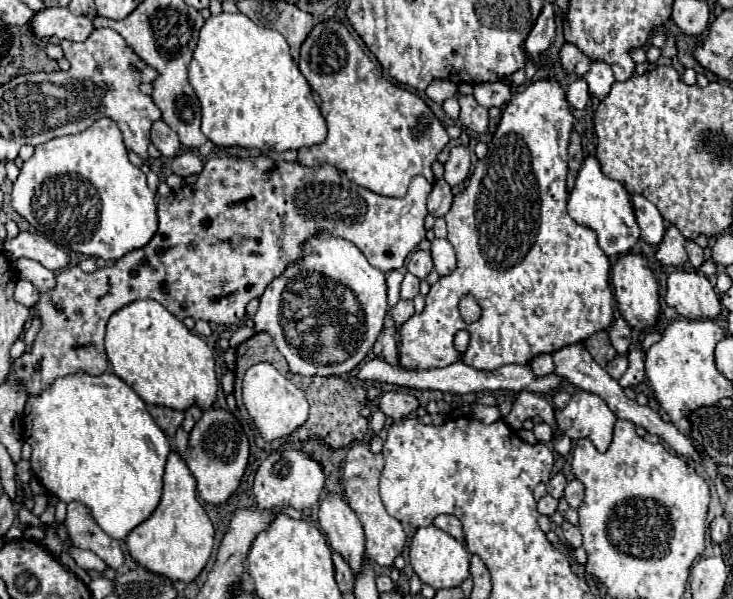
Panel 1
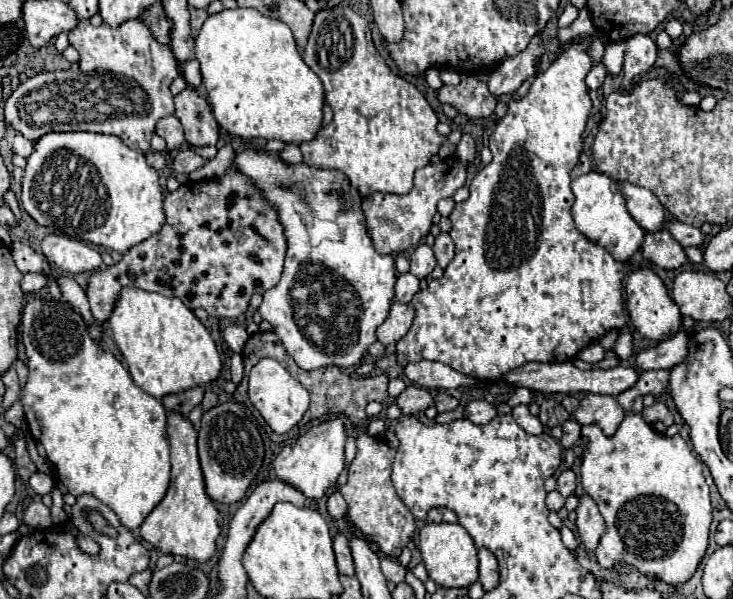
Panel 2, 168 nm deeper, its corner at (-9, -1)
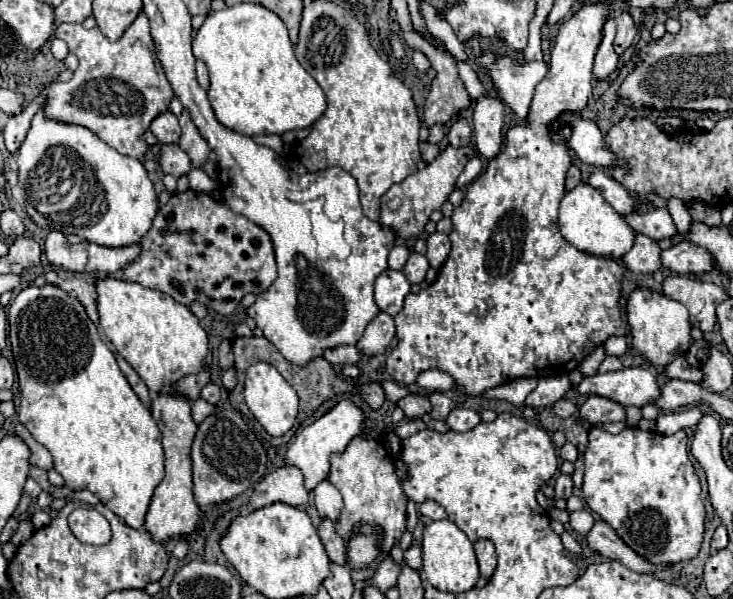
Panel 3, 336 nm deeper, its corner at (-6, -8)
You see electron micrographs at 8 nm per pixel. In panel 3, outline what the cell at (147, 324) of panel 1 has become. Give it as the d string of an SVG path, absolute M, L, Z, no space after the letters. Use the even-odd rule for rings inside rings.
M114 278L98 280L98 312L100 312L100 328L104 336L114 344L114 348L124 356L124 360L138 372L138 376L146 382L150 394L160 394L162 388L172 386L180 376L190 376L200 372L206 366L208 354L208 336L200 326L198 318L188 310L188 306L178 304L172 296L162 294L158 290L144 288L136 282L122 282Z

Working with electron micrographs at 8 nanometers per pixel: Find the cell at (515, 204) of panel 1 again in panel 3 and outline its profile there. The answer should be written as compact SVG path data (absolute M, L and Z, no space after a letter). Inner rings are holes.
M596 4L596 6L582 6L568 22L564 22L560 26L560 32L554 40L554 48L550 52L550 64L548 64L548 74L544 76L544 80L536 86L536 92L534 92L534 98L532 98L532 104L530 104L530 112L528 112L528 122L524 124L516 124L512 128L506 130L506 136L504 136L504 144L502 144L502 150L496 158L492 158L484 172L478 174L468 190L466 190L466 196L464 196L464 202L454 208L454 214L452 214L452 234L450 234L450 242L452 242L452 252L448 256L448 260L444 262L444 266L438 270L438 278L434 284L430 284L428 288L420 290L418 294L408 294L406 300L404 300L404 308L400 310L400 314L394 318L396 320L396 348L390 352L388 360L386 360L386 372L398 382L398 384L414 384L416 382L416 376L424 370L430 370L430 368L438 368L438 370L444 370L448 372L454 380L456 380L456 386L458 390L466 392L466 394L482 394L484 390L488 388L494 388L494 386L500 386L500 384L506 384L514 378L524 378L524 376L534 376L534 378L540 378L540 376L560 376L560 374L570 374L594 348L602 346L606 338L610 336L624 336L626 334L626 326L622 322L622 314L620 314L620 282L622 282L622 266L612 260L612 258L604 258L604 256L594 256L594 254L586 254L586 252L580 252L578 248L574 248L572 244L566 242L566 238L562 236L560 232L560 224L558 224L558 208L560 208L560 200L564 198L566 194L566 188L564 188L564 178L566 178L566 172L572 164L570 160L570 148L568 148L568 136L572 134L572 128L568 128L568 124L562 124L558 128L558 134L560 134L560 140L556 142L552 136L554 136L554 130L552 130L552 124L554 122L560 122L562 114L580 114L582 108L586 108L590 96L592 96L592 62L594 62L594 54L596 54L596 48L602 40L602 24L604 24L604 18L606 18L608 10L604 4Z

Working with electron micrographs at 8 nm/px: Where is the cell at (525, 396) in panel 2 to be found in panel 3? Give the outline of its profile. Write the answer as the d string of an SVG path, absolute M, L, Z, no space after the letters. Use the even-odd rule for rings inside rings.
M566 374L562 376L552 376L552 378L540 378L538 386L528 394L526 406L540 408L540 406L552 406L558 402L568 390L572 388L570 380Z

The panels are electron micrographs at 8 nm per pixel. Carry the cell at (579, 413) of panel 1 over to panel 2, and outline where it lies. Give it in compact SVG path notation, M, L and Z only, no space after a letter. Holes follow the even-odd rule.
M587 393L581 399L579 409L571 417L579 425L599 425L603 429L603 433L611 435L619 427L619 421L623 421L625 413L615 397Z

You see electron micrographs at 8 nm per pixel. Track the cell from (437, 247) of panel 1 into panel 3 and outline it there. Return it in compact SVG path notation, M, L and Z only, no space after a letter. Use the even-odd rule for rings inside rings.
M434 232L428 238L428 252L426 252L426 258L428 258L430 266L438 270L444 264L444 260L448 258L448 252L450 252L450 240L448 240L448 236L440 234L440 232Z

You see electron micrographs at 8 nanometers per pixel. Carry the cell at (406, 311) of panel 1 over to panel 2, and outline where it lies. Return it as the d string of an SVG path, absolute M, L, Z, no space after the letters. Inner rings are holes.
M391 303L389 309L389 317L377 327L377 341L383 345L391 345L397 343L407 329L411 327L411 321L415 317L415 311L411 309L411 305L399 305L399 303Z

